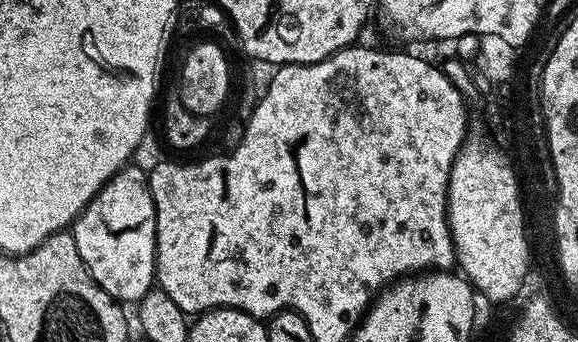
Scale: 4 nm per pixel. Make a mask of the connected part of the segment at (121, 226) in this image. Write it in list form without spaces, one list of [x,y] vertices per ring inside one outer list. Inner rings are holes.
[[[129,163],[125,165],[123,169],[119,169],[119,171],[100,188],[98,195],[94,195],[94,199],[90,199],[88,206],[86,206],[85,209],[81,211],[79,217],[72,222],[70,232],[74,243],[78,247],[78,255],[82,255],[82,263],[86,263],[90,275],[102,287],[102,291],[106,291],[115,301],[121,303],[127,303],[127,301],[138,303],[152,290],[156,279],[156,208],[154,207],[152,192],[148,186],[148,173],[145,172],[145,170],[140,170],[139,167],[136,166],[136,163]]]

